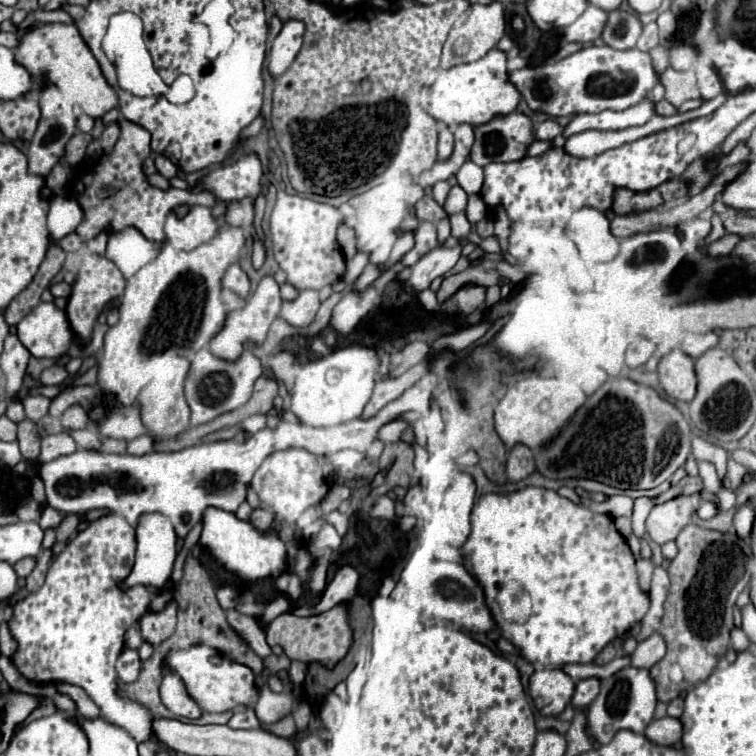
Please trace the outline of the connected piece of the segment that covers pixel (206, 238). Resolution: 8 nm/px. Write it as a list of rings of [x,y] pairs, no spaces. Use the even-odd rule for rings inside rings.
[[[192,206],[184,220],[176,220],[174,214],[166,218],[166,238],[178,250],[194,250],[200,244],[210,242],[220,230],[218,220],[206,206]]]

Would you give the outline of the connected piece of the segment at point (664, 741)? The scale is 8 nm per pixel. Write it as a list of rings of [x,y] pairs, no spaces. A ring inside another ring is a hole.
[[[660,718],[650,722],[650,726],[646,728],[646,738],[650,738],[652,742],[658,742],[662,746],[674,746],[682,740],[682,722],[678,718]]]

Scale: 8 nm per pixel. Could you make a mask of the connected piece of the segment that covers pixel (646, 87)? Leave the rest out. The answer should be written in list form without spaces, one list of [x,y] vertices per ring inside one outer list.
[[[590,46],[552,64],[542,64],[536,68],[526,66],[510,72],[510,82],[514,82],[528,106],[548,116],[626,110],[644,100],[656,80],[658,78],[646,52],[636,48],[620,52],[610,46]]]

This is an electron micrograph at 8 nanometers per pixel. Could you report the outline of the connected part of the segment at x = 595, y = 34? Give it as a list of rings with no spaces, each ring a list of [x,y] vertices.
[[[588,6],[586,12],[564,30],[564,38],[570,42],[594,42],[602,36],[606,18],[608,14],[602,8]]]

